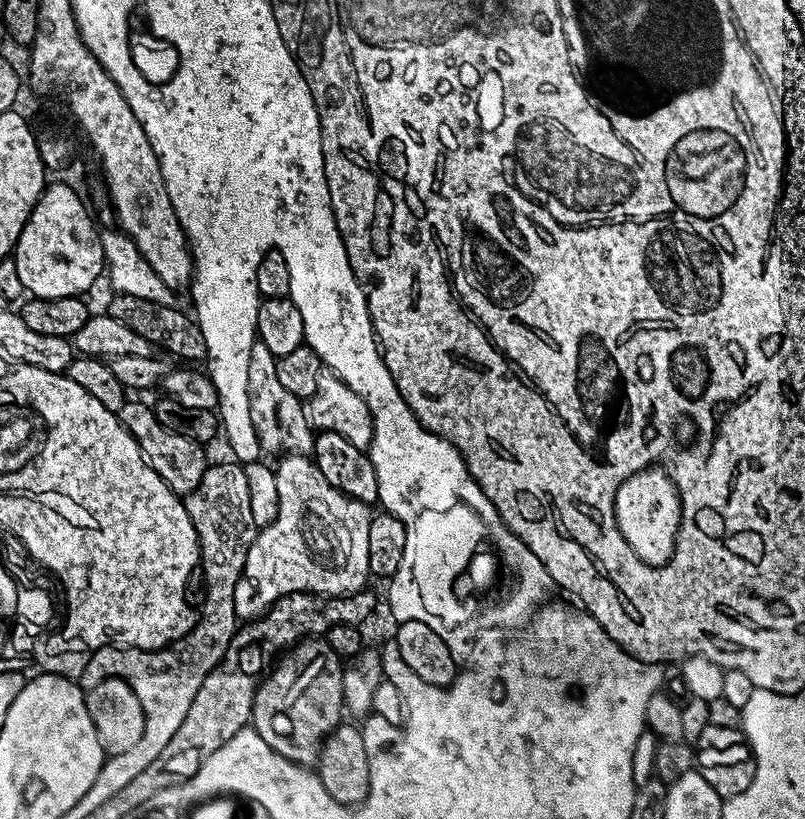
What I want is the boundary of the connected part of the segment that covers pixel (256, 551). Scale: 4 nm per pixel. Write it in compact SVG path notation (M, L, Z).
M288 454L283 457L281 464L275 465L276 477L278 478L278 518L270 522L270 526L259 529L246 554L246 566L242 570L242 578L238 578L238 586L234 590L234 610L237 617L244 622L252 622L257 618L263 617L264 613L279 602L286 594L295 592L315 592L317 596L346 596L350 592L359 592L365 587L364 584L370 580L368 567L370 566L370 522L374 515L373 509L367 504L358 502L346 494L342 494L318 470L318 466L307 455Z

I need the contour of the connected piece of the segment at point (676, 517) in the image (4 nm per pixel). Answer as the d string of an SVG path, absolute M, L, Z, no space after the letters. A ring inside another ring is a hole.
M653 466L640 469L618 488L615 495L616 525L631 550L648 565L668 563L680 528L681 502L673 477Z

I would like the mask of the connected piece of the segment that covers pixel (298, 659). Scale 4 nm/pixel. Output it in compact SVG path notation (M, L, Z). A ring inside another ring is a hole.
M324 638L299 642L293 643L272 673L257 683L250 724L270 750L295 764L312 766L319 761L325 738L342 723L346 712L342 694L344 664Z

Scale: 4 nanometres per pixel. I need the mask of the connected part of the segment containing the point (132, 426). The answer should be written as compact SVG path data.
M129 399L120 407L118 415L122 426L126 426L129 434L138 442L145 460L152 470L162 477L166 486L170 486L170 490L181 498L188 496L198 486L198 482L202 482L202 474L210 467L210 460L204 457L204 452L200 449L203 447L197 441L184 436L180 432L171 432L156 417L155 411L151 407L147 408L140 401L143 399L132 399Z

